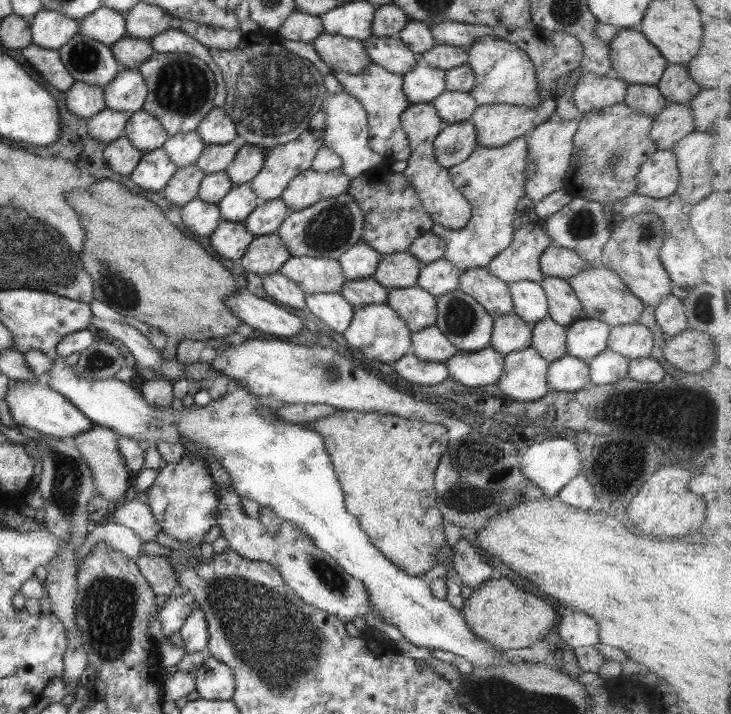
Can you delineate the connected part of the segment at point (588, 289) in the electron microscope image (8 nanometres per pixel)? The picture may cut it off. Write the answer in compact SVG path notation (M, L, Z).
M588 265L579 274L566 279L582 306L585 318L598 320L610 327L637 323L643 310L642 302L630 293L618 274L601 265Z

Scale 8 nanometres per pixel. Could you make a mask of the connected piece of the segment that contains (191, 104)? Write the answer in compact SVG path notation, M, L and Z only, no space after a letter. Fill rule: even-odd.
M153 53L138 66L147 94L142 109L165 129L167 137L179 132L193 132L214 107L216 93L214 74L199 58L187 53Z

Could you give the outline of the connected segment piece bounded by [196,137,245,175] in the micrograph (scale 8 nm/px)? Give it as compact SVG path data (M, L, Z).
M235 138L227 144L209 144L204 145L196 165L205 175L224 171L229 163L233 160L237 149L245 144L240 138Z

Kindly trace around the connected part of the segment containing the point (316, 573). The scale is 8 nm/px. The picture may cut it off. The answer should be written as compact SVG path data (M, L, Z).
M215 486L215 490L217 492L217 498L218 498L218 505L217 505L217 510L216 510L216 525L219 527L220 535L223 536L223 538L225 538L225 540L227 540L227 547L229 547L233 552L236 552L240 557L243 557L245 560L258 560L259 562L266 562L267 564L270 564L274 568L274 571L277 574L280 574L280 577L282 578L282 581L285 583L285 586L287 586L287 588L291 589L305 604L308 604L309 606L312 606L313 608L322 610L323 612L327 612L331 616L335 616L339 620L342 620L344 623L352 621L356 616L363 617L363 615L367 614L367 613L369 613L373 617L378 617L378 616L374 616L374 614L372 614L371 605L370 605L370 602L368 601L368 594L367 594L367 591L365 590L365 587L363 586L363 583L361 581L357 580L356 578L353 578L350 574L347 574L328 554L325 554L321 549L318 549L312 543L311 538L309 538L303 531L300 531L300 528L297 528L294 524L291 524L291 522L281 520L277 523L278 527L276 528L274 535L268 535L268 532L264 529L264 526L258 521L258 519L249 518L249 516L245 516L245 514L243 514L243 511L241 510L241 505L240 505L240 498L237 497L234 492L227 492L225 490L225 486Z

